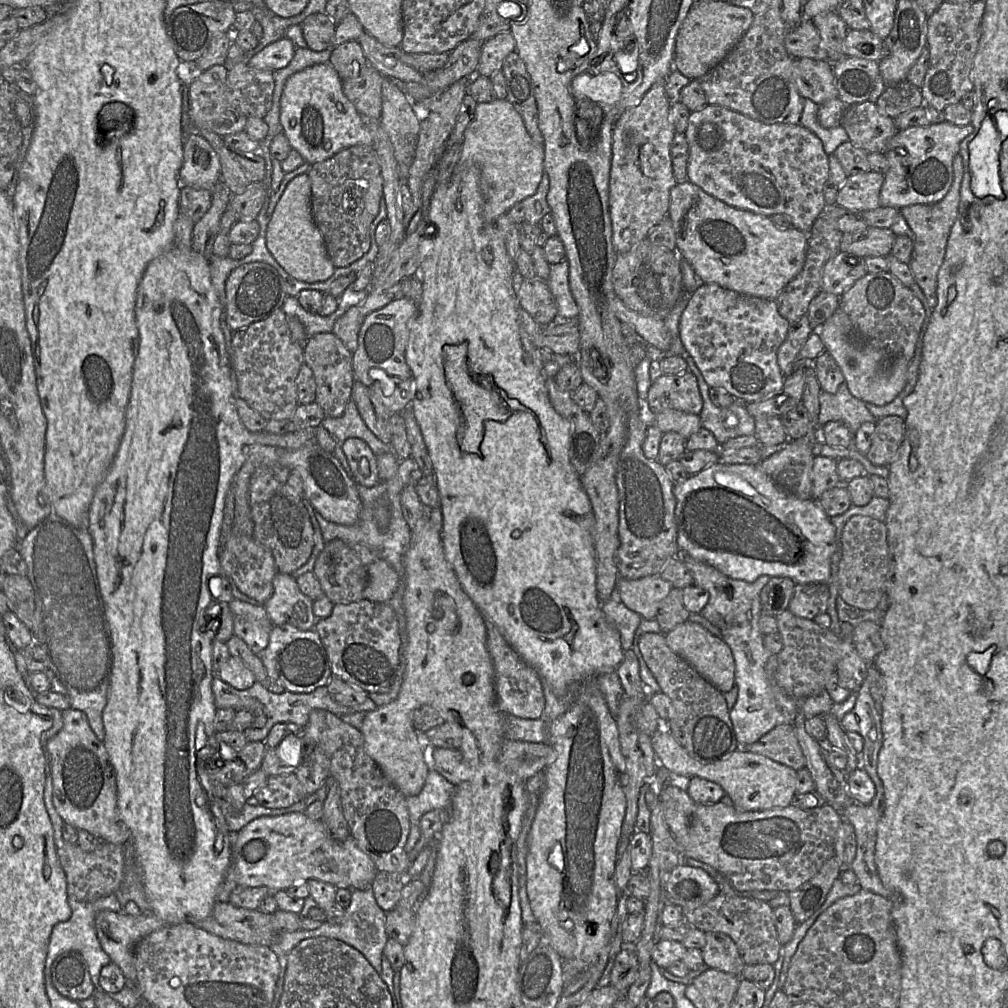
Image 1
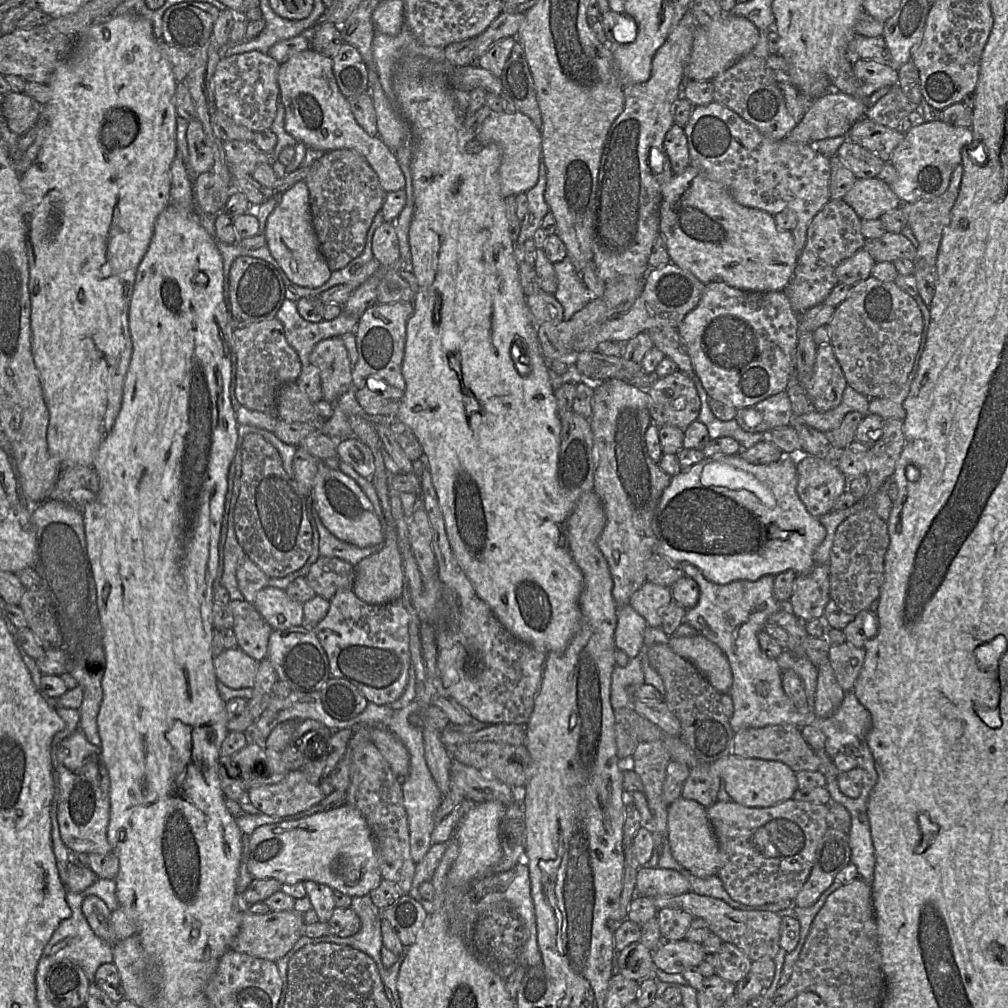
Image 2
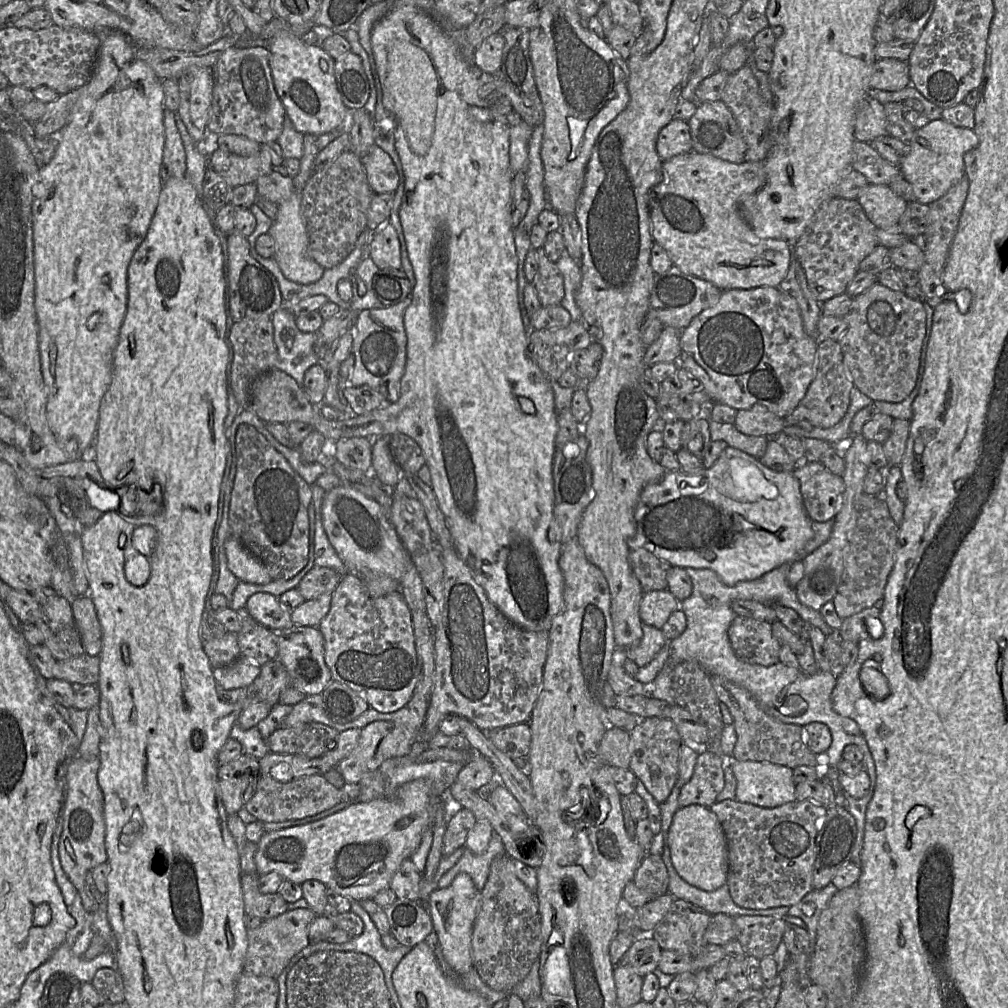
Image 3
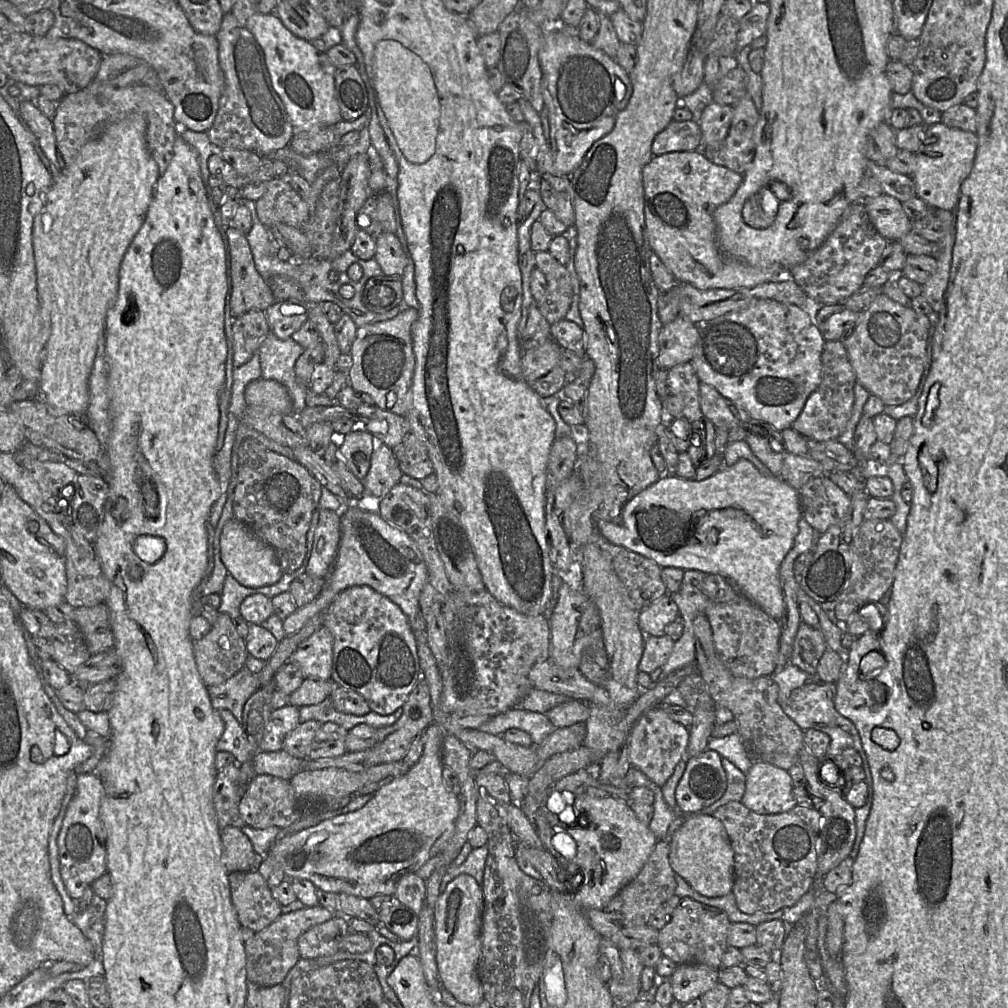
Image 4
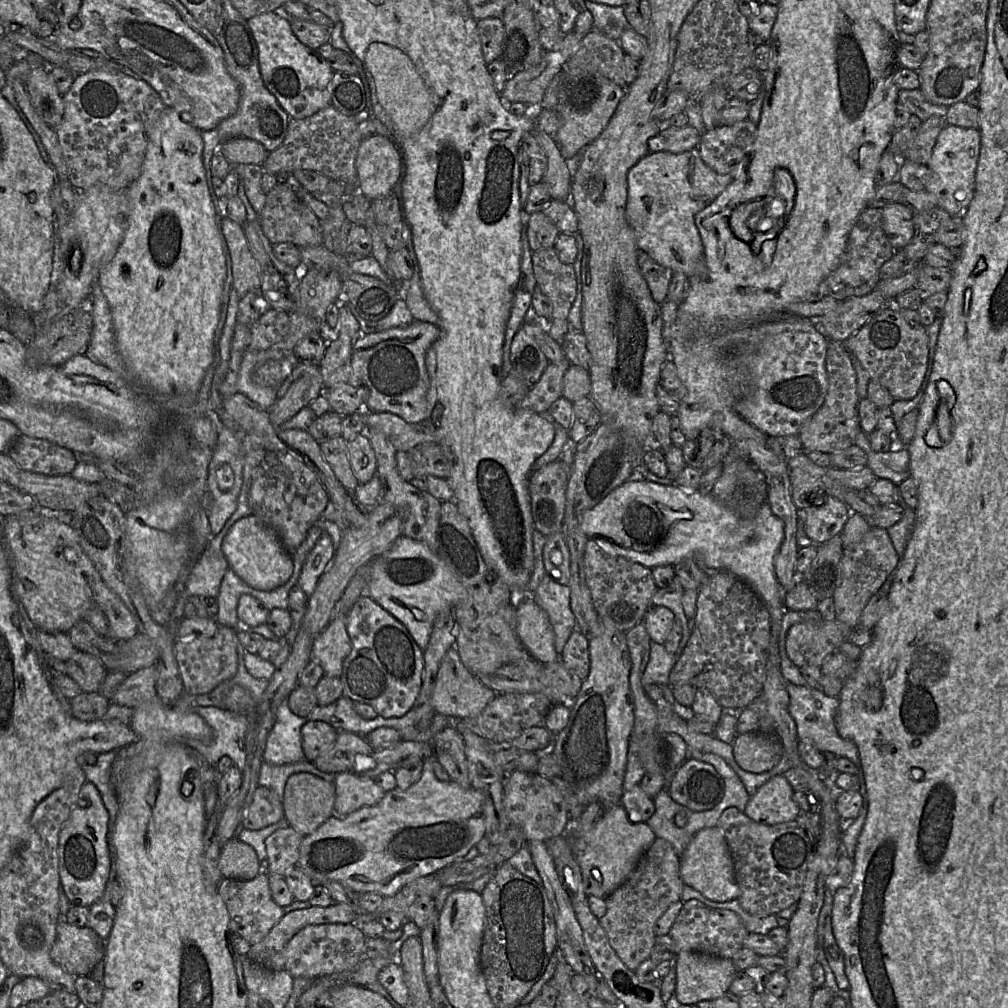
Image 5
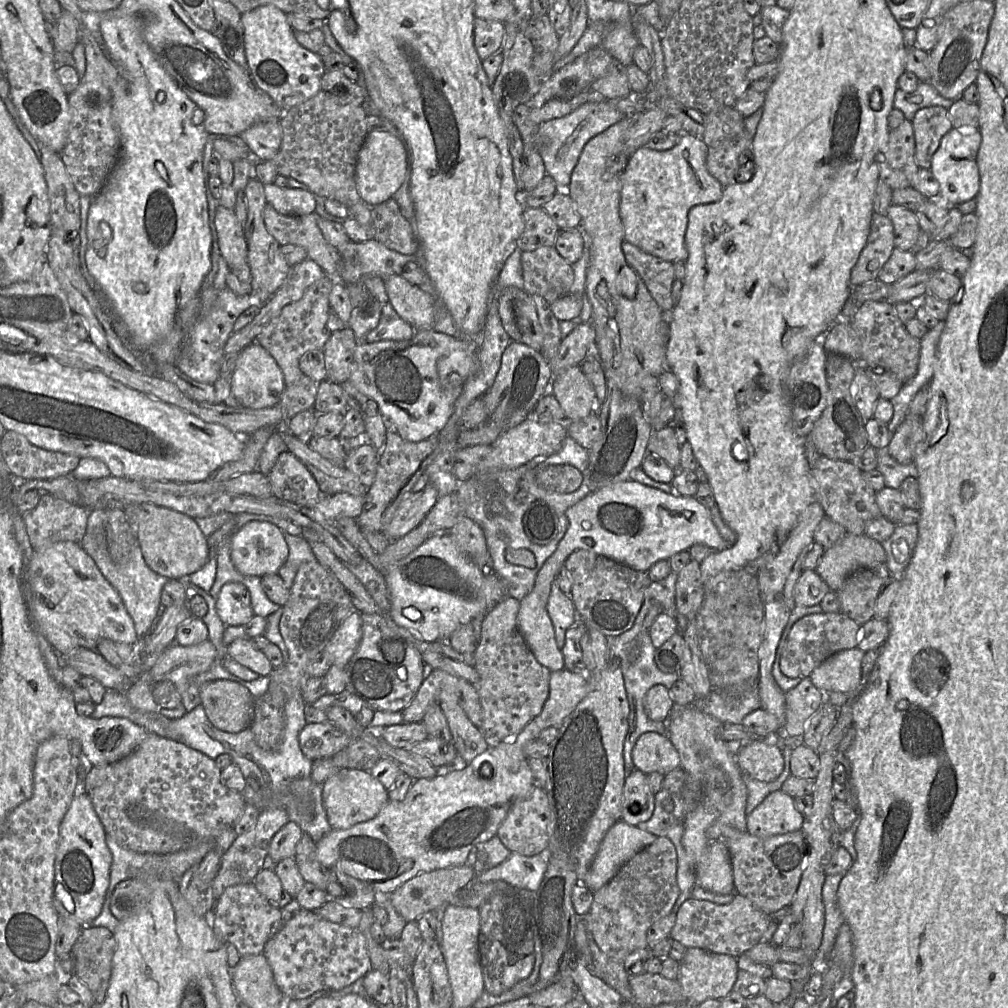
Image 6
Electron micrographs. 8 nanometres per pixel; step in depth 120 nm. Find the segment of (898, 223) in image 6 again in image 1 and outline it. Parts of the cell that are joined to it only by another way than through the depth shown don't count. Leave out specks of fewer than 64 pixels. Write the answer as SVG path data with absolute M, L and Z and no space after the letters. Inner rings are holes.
M872 170L847 176L837 194L836 204L858 213L877 209L881 206L883 182L884 175Z

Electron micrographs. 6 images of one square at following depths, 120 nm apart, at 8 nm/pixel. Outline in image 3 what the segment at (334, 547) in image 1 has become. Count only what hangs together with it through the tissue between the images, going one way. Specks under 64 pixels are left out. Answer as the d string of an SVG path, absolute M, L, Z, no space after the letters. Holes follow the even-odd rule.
M313 566L303 577L297 589L305 600L324 593L332 593L343 575L328 567Z

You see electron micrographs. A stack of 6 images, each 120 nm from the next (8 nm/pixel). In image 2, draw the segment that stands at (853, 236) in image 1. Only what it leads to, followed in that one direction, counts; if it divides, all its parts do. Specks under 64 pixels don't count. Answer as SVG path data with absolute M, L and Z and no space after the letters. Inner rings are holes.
M887 231L880 238L866 240L863 249L869 252L875 262L893 262L900 258L913 261L917 248L901 233Z

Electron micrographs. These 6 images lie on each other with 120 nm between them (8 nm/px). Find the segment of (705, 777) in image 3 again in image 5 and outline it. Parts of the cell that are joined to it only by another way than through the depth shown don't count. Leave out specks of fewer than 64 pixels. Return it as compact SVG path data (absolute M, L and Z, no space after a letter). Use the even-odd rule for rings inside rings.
M689 756L669 778L666 789L676 803L692 811L705 811L722 800L724 788L714 766Z

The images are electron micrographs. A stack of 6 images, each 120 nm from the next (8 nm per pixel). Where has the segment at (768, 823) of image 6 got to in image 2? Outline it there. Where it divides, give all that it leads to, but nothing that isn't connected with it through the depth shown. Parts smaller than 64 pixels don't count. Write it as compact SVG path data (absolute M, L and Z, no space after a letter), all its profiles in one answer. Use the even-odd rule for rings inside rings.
M730 754L716 762L705 763L710 771L725 783L726 792L733 802L747 807L766 808L792 799L798 789L793 770L780 761L741 758Z

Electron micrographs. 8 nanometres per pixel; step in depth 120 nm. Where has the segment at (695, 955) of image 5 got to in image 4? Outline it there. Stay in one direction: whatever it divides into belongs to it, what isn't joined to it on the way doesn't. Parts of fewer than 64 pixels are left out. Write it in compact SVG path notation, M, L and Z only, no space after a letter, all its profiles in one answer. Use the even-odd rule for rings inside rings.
M698 963L679 964L670 981L674 999L686 1004L700 998L719 982L718 969Z

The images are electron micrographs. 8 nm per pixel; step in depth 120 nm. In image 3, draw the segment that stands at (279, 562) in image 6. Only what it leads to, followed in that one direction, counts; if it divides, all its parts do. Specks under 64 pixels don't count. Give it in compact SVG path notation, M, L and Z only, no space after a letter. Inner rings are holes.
M232 535L224 544L229 570L241 582L267 584L272 578L260 559Z

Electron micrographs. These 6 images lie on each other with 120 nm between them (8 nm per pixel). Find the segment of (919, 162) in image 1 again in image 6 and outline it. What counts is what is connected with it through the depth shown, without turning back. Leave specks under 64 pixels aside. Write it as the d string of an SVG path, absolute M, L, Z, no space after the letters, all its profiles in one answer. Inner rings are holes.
M951 128L941 139L940 146L932 157L930 170L939 183L939 200L957 206L976 198L980 189L980 174L976 161L981 145L979 129Z

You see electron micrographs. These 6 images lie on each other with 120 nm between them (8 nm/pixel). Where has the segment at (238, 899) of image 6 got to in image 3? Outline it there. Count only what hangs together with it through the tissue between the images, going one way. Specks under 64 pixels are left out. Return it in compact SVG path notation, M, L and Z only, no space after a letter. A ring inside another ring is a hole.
M241 872L241 888L245 913L267 920L288 911L288 903L278 893L262 894L258 888L259 874Z

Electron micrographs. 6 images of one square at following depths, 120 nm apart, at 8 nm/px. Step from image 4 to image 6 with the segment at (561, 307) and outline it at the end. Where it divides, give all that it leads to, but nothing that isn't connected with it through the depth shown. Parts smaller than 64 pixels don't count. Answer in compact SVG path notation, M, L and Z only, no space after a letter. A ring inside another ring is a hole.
M554 246L521 253L523 290L552 303L570 292L574 282L572 264L562 258Z

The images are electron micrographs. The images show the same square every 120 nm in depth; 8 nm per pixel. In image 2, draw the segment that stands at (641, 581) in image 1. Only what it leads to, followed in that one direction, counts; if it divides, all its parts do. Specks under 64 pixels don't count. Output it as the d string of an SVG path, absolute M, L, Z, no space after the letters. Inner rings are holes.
M646 581L630 599L629 605L652 627L661 627L662 610L673 601L669 587Z

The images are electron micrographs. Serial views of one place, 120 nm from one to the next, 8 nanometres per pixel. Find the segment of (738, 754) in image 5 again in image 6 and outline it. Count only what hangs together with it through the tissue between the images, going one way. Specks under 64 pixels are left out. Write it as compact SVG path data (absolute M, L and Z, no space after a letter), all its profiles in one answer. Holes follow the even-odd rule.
M754 739L742 746L736 761L744 773L762 782L774 781L784 769L782 746L776 740Z

